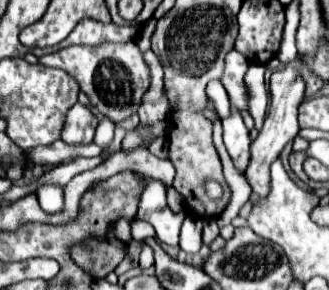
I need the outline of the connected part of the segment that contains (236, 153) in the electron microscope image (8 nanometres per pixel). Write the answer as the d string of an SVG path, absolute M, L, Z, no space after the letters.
M231 106L231 116L227 120L223 120L223 140L227 146L227 152L235 164L235 168L239 172L245 172L249 166L249 148L251 148L251 138L249 138L249 130L243 124L241 114L237 112L237 108Z

